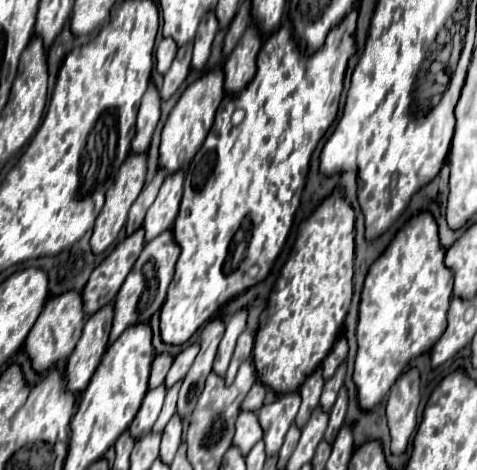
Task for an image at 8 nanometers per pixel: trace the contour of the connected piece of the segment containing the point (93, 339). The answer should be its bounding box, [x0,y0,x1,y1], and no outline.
[65,304,113,394]

